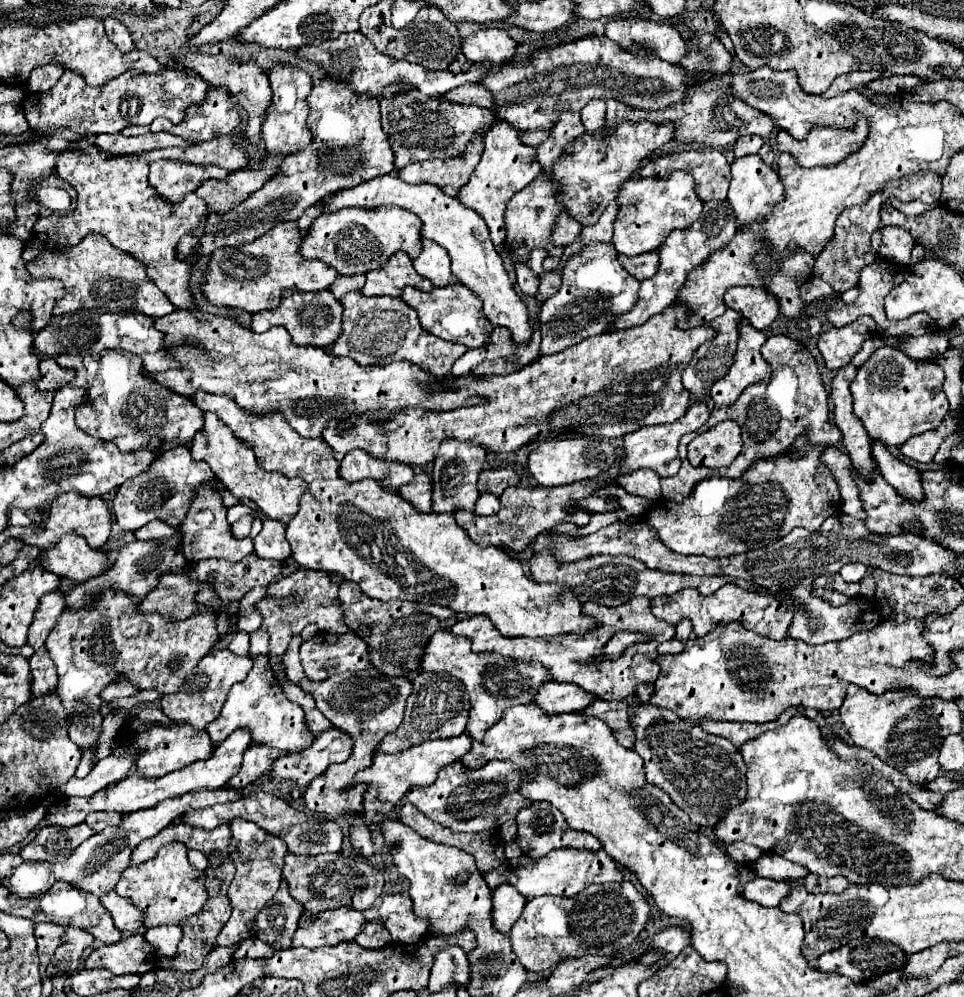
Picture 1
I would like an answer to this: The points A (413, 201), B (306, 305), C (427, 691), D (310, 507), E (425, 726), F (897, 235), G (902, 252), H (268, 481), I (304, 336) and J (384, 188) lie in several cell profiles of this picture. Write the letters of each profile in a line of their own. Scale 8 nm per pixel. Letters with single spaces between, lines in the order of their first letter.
A J
B I
C E
D
F G
H

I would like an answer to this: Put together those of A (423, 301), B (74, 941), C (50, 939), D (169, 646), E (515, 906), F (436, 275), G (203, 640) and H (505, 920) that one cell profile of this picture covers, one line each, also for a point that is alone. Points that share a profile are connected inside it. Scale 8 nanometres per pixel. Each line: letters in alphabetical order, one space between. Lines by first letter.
A
B
C
D G
E H
F

